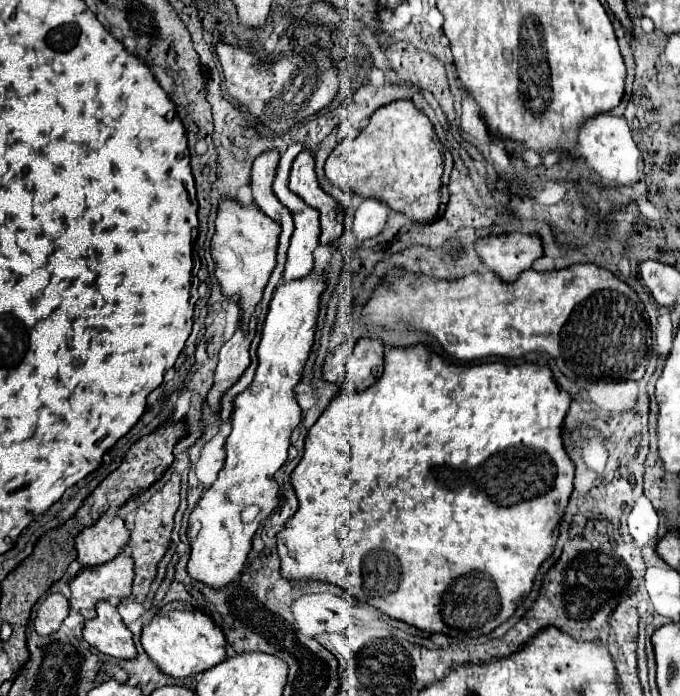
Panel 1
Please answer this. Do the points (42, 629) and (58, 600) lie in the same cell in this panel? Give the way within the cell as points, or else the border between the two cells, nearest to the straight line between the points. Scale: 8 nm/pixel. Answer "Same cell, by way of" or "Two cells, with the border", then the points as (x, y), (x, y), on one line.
Same cell, by way of (50, 616)

